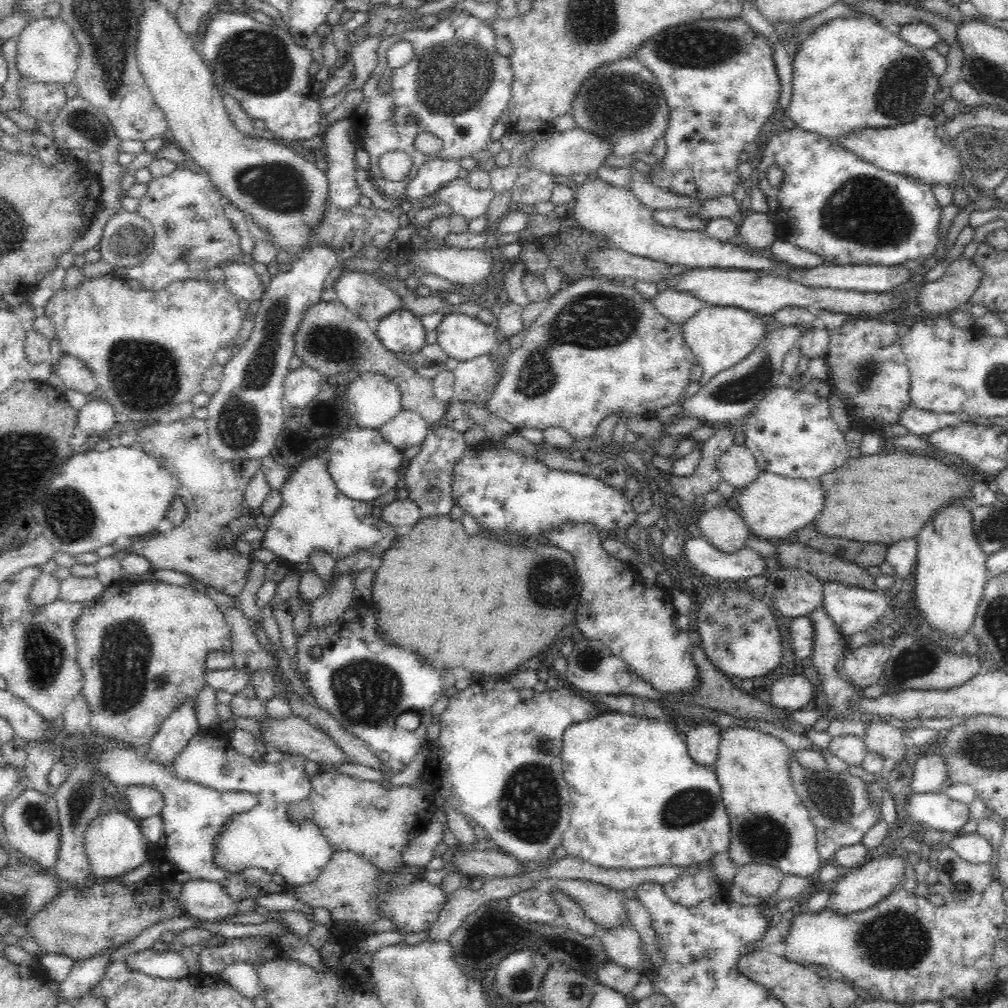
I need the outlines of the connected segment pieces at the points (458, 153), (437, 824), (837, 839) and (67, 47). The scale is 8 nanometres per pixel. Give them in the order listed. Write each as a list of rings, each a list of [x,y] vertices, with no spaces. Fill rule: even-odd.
[[[454,12],[449,18],[440,19],[438,24],[428,30],[406,29],[403,34],[388,36],[380,42],[376,51],[376,67],[361,87],[363,102],[351,113],[348,120],[355,135],[360,139],[361,148],[369,154],[369,178],[385,198],[389,197],[394,201],[405,200],[408,183],[417,175],[418,170],[426,161],[432,160],[436,156],[454,160],[463,159],[485,148],[486,143],[491,140],[490,130],[508,107],[512,84],[510,59],[502,57],[496,51],[496,40],[493,28],[480,22],[469,13]],[[397,41],[412,43],[415,57],[414,60],[400,68],[392,68],[393,91],[389,95],[381,96],[376,89],[376,82],[380,78],[380,72],[389,67],[386,51]],[[411,115],[417,116],[418,122],[408,124],[407,117]],[[419,132],[430,132],[440,138],[442,148],[436,156],[426,156],[415,147],[415,138]],[[393,150],[403,150],[412,157],[413,162],[406,178],[398,182],[384,179],[379,167],[380,157],[385,152]]]
[[[438,809],[432,817],[430,824],[420,836],[406,842],[402,850],[402,862],[410,866],[423,867],[434,856],[434,848],[440,844],[444,828],[446,828],[446,815]]]
[[[793,752],[789,765],[793,787],[814,823],[816,848],[823,863],[829,862],[836,850],[860,843],[866,830],[881,819],[880,807],[868,799],[866,783],[859,777],[851,776],[848,770],[842,773],[827,768],[823,771],[809,771],[794,759]]]
[[[42,17],[30,22],[19,35],[16,62],[20,74],[38,82],[64,82],[75,80],[80,47],[70,27],[57,17]]]

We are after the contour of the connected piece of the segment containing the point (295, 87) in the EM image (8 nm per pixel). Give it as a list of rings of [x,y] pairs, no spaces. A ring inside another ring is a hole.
[[[220,12],[214,18],[210,18],[204,40],[198,47],[203,61],[210,64],[212,77],[219,90],[234,98],[242,111],[253,120],[259,119],[264,122],[265,128],[274,136],[299,141],[322,135],[321,109],[319,102],[316,102],[316,94],[312,91],[312,76],[308,73],[308,68],[314,60],[313,54],[307,45],[296,45],[294,38],[286,30],[274,26],[274,23],[271,26],[262,24],[247,13]]]

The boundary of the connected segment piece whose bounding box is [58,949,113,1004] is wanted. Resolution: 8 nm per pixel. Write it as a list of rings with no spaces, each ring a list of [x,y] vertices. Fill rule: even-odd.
[[[113,949],[106,950],[94,958],[76,961],[65,980],[58,984],[58,997],[75,1003],[84,997],[104,976],[108,958]]]

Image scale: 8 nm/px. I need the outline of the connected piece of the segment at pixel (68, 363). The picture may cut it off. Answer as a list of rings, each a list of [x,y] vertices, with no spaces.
[[[62,354],[56,364],[50,363],[50,370],[65,382],[66,389],[90,394],[97,388],[92,371],[76,357]]]

